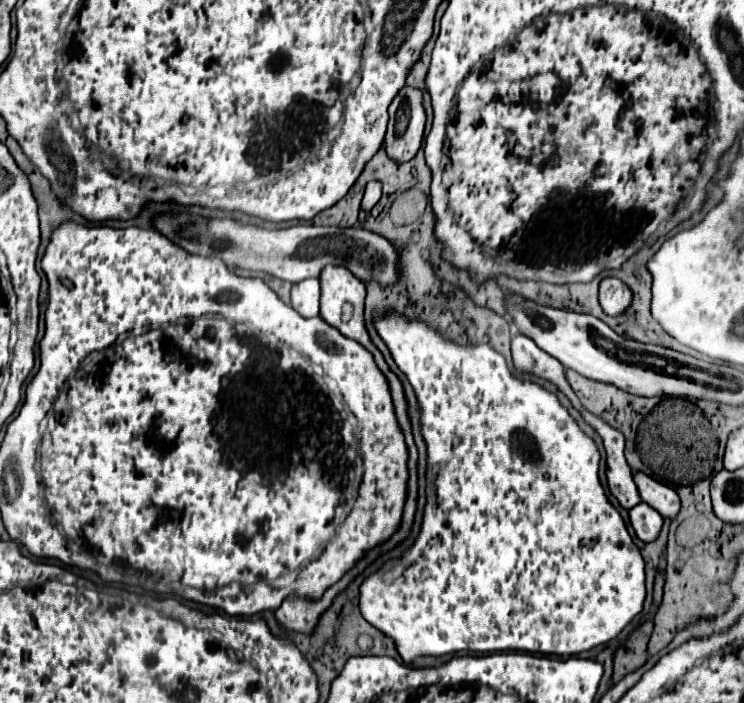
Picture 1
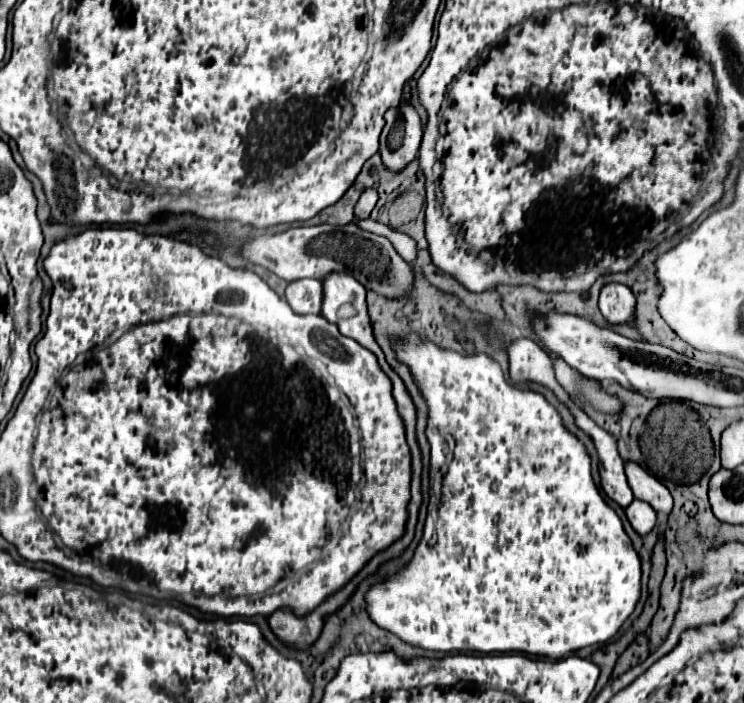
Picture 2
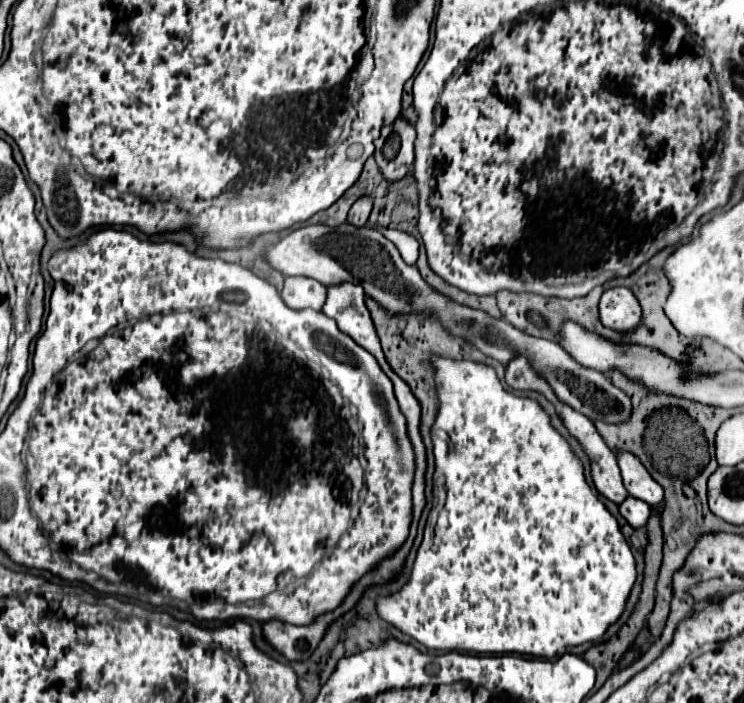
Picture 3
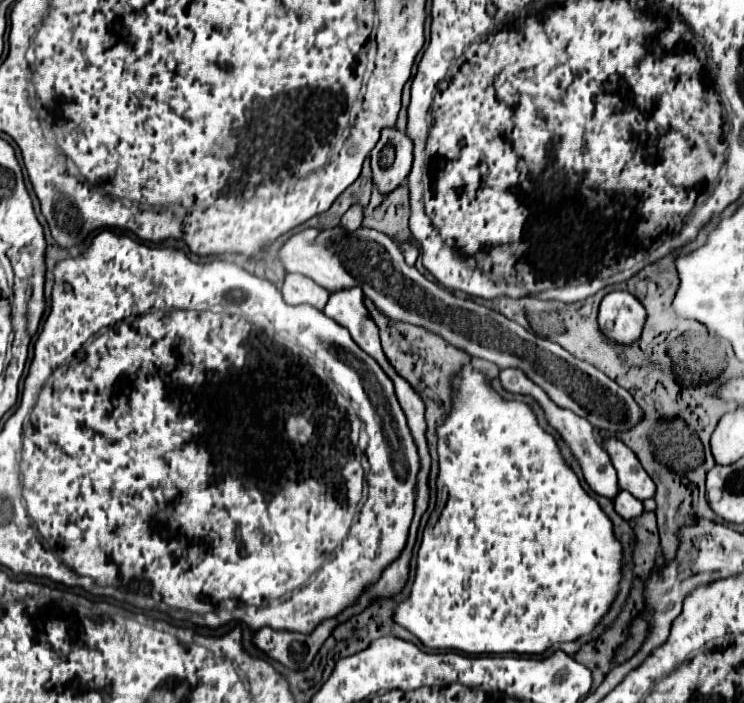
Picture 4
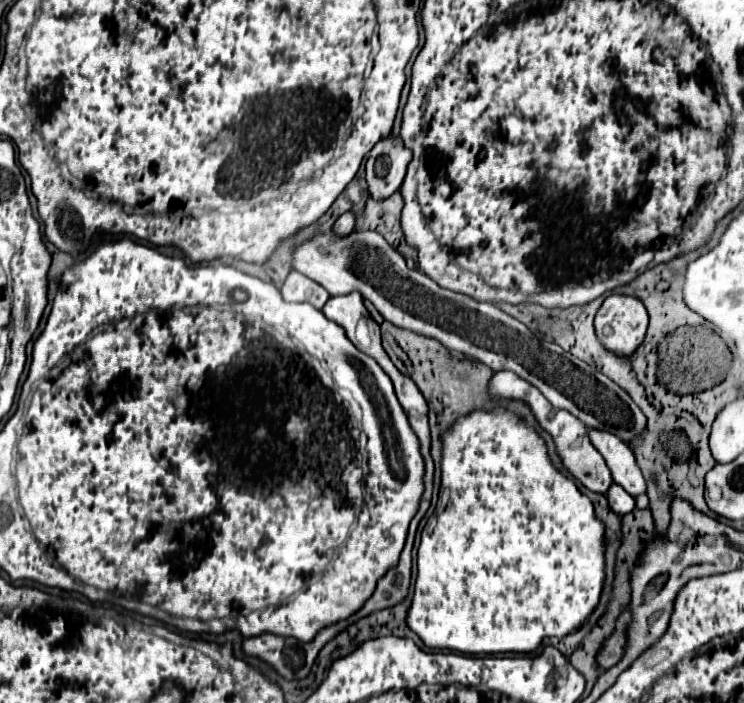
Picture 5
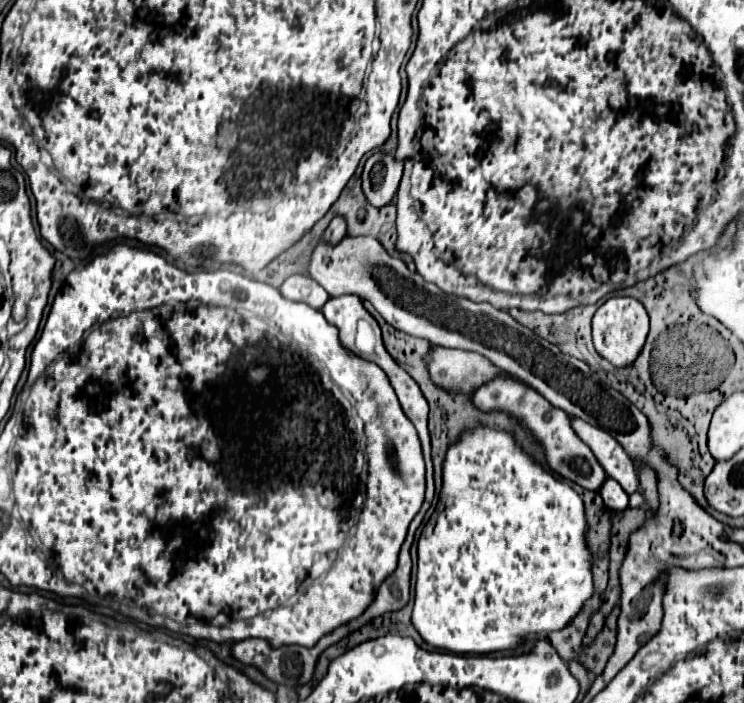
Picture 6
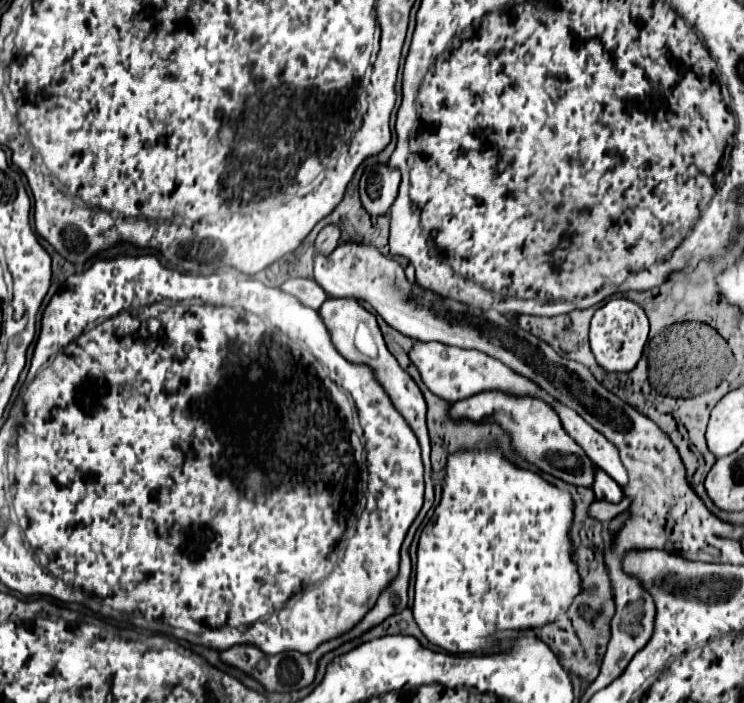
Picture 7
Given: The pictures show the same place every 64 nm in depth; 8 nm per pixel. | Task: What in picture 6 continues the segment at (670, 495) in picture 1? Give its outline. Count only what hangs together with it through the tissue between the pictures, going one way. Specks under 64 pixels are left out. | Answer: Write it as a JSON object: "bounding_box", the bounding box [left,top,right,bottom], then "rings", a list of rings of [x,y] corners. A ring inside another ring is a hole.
{"bounding_box":[570,416,640,494],"rings":[[[576,416],[570,418],[570,426],[572,426],[574,434],[592,450],[592,454],[596,456],[596,460],[600,462],[604,472],[610,478],[614,478],[624,488],[626,494],[640,490],[638,472],[636,472],[632,460],[628,460],[628,454],[624,452],[624,448],[620,444],[616,444],[616,440],[612,440],[612,436],[608,436],[608,432],[594,428],[592,424],[586,424],[584,420],[580,420]]]}

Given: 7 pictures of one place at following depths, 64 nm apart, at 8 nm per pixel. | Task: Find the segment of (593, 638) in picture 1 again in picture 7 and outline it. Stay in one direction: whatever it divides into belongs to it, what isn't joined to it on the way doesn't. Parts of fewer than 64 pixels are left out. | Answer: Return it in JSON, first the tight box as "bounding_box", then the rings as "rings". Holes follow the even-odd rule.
{"bounding_box":[412,450,580,652],"rings":[[[480,450],[480,452],[458,452],[456,456],[450,456],[446,466],[446,478],[444,478],[444,492],[440,503],[435,509],[434,515],[422,530],[418,542],[415,598],[412,607],[413,617],[416,618],[420,630],[428,638],[430,644],[440,646],[446,652],[474,652],[480,648],[488,648],[498,644],[498,638],[492,634],[496,630],[520,630],[520,628],[534,628],[552,622],[556,616],[572,604],[576,592],[580,590],[580,576],[576,572],[576,566],[572,562],[572,544],[570,544],[570,524],[572,524],[572,498],[568,492],[548,484],[542,480],[536,472],[520,470],[512,462],[504,460],[504,456],[498,450]]]}

